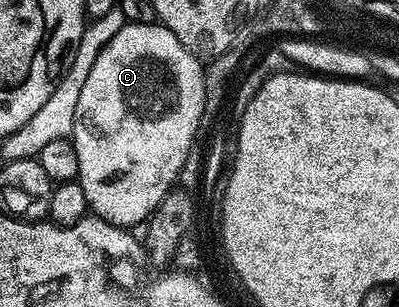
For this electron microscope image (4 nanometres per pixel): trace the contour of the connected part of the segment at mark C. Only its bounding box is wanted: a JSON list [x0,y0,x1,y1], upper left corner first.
[72,22,206,229]

